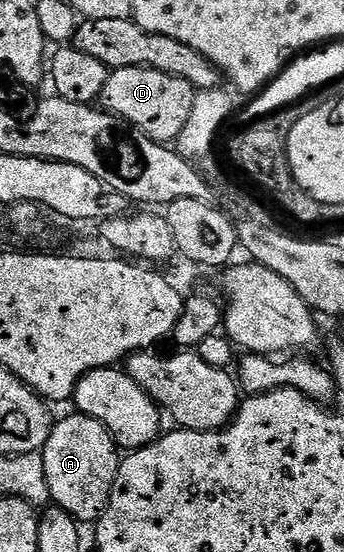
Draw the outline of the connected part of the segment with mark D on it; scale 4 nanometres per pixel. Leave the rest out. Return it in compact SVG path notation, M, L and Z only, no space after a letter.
M117 67L107 76L101 103L104 108L128 119L153 141L171 145L178 140L181 129L185 129L185 121L189 121L195 93L194 85L181 77L171 77L169 73L148 67Z

